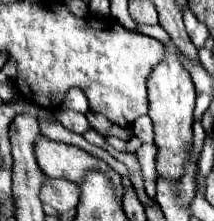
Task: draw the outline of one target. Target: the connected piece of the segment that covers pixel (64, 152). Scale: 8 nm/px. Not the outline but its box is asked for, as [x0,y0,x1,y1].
[33,134,123,196]

